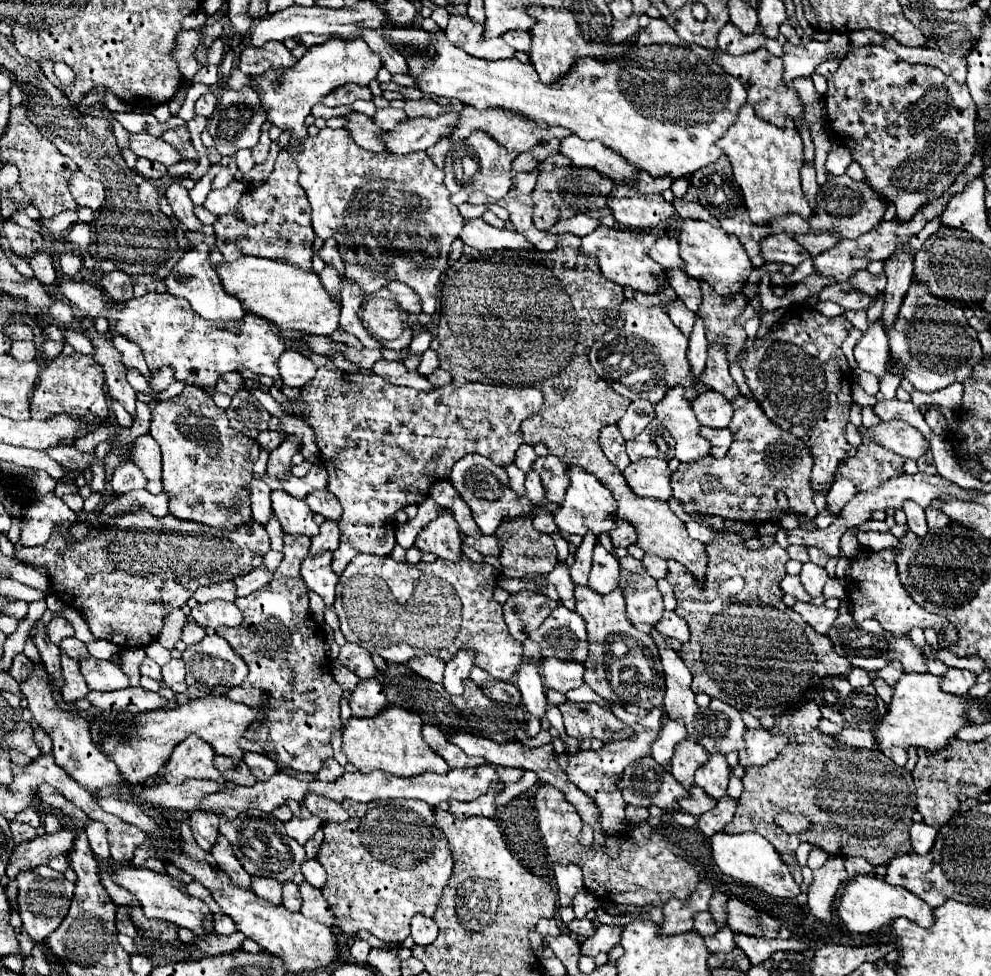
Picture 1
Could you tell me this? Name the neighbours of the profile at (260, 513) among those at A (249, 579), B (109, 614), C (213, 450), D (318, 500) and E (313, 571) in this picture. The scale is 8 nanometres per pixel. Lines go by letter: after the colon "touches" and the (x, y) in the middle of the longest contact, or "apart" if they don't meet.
A: apart
B: touches (256, 521)
C: touches (249, 497)
D: apart
E: apart

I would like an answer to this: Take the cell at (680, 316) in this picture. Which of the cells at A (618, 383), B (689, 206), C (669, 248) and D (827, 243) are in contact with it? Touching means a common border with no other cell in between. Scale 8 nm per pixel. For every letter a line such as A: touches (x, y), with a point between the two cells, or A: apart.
A: touches (676, 325)
B: apart
C: apart
D: apart

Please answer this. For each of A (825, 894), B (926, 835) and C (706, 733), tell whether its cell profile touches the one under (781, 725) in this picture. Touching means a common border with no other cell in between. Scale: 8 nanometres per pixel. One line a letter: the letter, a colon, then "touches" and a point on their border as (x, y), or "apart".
A: touches (837, 854)
B: touches (910, 837)
C: apart

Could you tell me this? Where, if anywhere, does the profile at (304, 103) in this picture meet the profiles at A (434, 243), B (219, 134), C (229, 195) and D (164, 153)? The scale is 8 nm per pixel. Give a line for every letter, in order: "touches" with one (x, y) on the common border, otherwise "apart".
A: touches (298, 139)
B: touches (261, 107)
C: apart
D: apart

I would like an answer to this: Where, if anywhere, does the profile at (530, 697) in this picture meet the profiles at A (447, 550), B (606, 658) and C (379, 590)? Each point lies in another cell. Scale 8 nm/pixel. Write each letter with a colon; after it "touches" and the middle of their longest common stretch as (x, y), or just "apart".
A: apart
B: apart
C: touches (517, 668)

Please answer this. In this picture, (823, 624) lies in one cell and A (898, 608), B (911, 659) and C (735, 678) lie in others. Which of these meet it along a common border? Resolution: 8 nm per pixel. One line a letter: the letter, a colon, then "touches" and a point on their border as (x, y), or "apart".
A: apart
B: touches (834, 623)
C: touches (808, 622)

